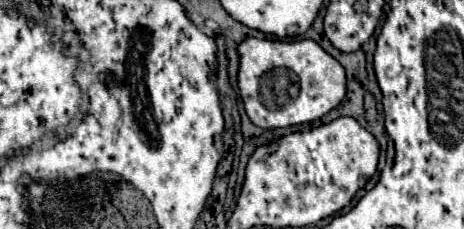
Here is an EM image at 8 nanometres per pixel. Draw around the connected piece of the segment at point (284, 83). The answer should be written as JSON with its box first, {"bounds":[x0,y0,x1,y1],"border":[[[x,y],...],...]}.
{"bounds":[238,37,346,129],"border":[[[246,37],[238,43],[238,89],[248,119],[262,129],[310,123],[334,109],[346,95],[342,65],[316,41],[272,41]]]}

